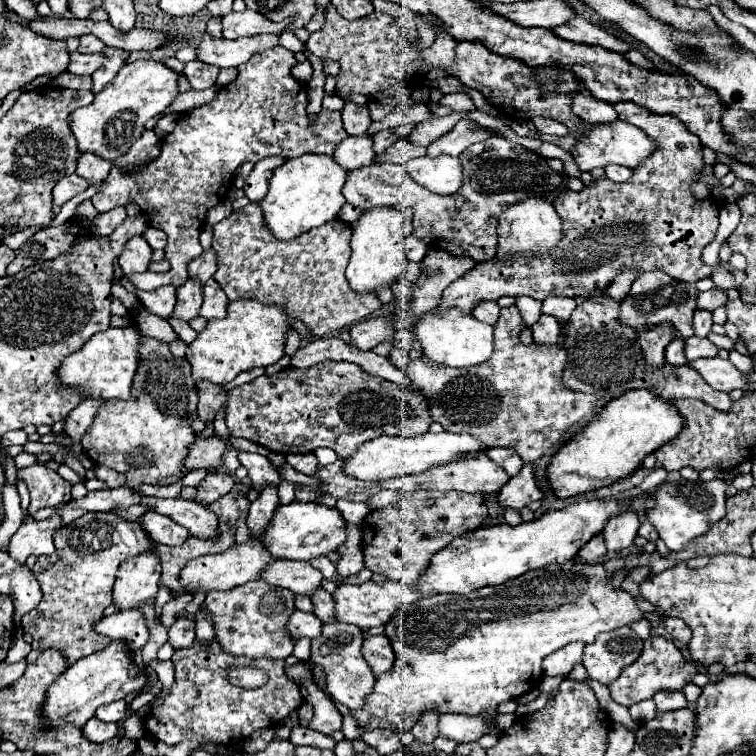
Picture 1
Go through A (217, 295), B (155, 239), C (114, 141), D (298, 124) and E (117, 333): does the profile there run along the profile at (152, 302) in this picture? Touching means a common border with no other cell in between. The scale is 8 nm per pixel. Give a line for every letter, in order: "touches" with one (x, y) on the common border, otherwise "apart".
A: apart
B: apart
C: apart
D: touches (154, 288)
E: apart

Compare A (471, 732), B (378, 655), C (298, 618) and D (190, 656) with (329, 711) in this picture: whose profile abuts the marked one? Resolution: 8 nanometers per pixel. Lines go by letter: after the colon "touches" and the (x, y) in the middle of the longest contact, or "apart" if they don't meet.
A: apart
B: apart
C: apart
D: touches (301, 693)

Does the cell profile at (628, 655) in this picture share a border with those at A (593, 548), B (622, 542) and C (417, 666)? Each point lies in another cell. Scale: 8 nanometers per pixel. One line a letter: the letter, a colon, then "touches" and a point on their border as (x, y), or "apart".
A: apart
B: apart
C: touches (606, 631)

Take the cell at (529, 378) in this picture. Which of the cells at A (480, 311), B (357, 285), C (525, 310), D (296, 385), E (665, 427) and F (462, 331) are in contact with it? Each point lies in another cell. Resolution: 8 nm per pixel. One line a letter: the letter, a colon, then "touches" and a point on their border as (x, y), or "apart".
A: touches (498, 318)
B: apart
C: touches (520, 315)
D: touches (427, 402)
E: touches (593, 415)
F: touches (464, 366)

